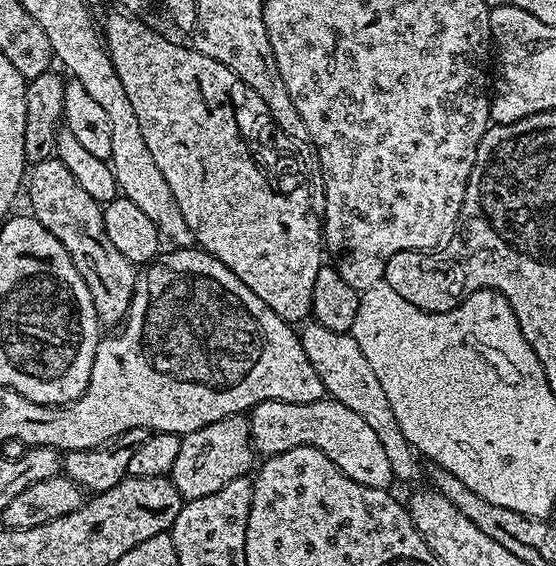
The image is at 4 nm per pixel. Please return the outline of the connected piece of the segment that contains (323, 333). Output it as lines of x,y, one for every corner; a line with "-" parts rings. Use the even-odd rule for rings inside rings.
306,321
301,324
300,338
304,353
308,361
312,361
312,369
316,369
326,395
340,405
348,405
352,413
372,425
376,437
380,437
380,445
384,445
384,453
388,453
388,465
392,465
395,480
400,484
418,483
424,479
424,467
418,464
419,456
408,437
404,437
404,429
400,429
400,421
396,421
396,413
392,413
392,404
384,394
380,377
372,373
372,365
368,365
368,357
360,353
360,345
356,345
353,334
336,333
332,329
324,329
324,325

